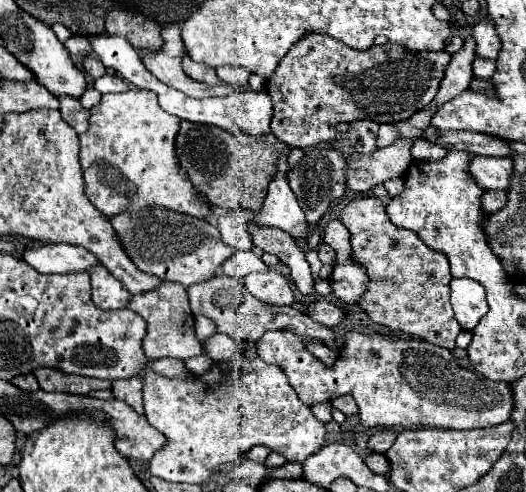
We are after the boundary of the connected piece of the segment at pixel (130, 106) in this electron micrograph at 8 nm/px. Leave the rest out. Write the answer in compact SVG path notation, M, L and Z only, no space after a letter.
M130 89L126 93L110 93L110 95L104 95L102 97L102 103L92 107L90 109L90 129L80 135L80 165L82 165L82 173L84 173L84 181L86 181L86 193L90 197L90 201L100 209L104 211L104 215L120 215L124 211L132 213L132 211L140 211L140 209L146 209L146 207L162 207L162 209L168 209L168 211L178 211L178 213L184 213L184 215L192 215L192 217L198 217L198 219L208 219L210 215L210 205L204 201L204 195L200 195L196 191L196 187L192 185L192 181L186 177L184 169L180 167L178 163L178 157L176 157L176 149L174 149L174 139L176 139L176 133L178 133L178 127L180 127L180 119L176 119L174 115L168 115L160 105L158 105L158 99L156 99L156 93L152 91L146 91L146 89Z

